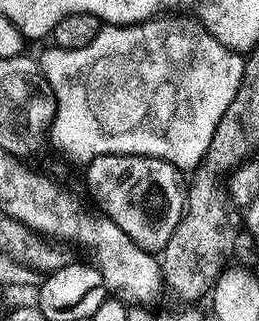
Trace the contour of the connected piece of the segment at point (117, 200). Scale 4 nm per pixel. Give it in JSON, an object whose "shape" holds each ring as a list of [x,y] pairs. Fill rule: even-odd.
{"shape":[[[104,155],[85,166],[86,181],[97,208],[107,221],[116,223],[141,249],[157,254],[168,243],[168,233],[176,231],[187,210],[187,190],[182,185],[183,174],[172,163],[140,155]]]}

